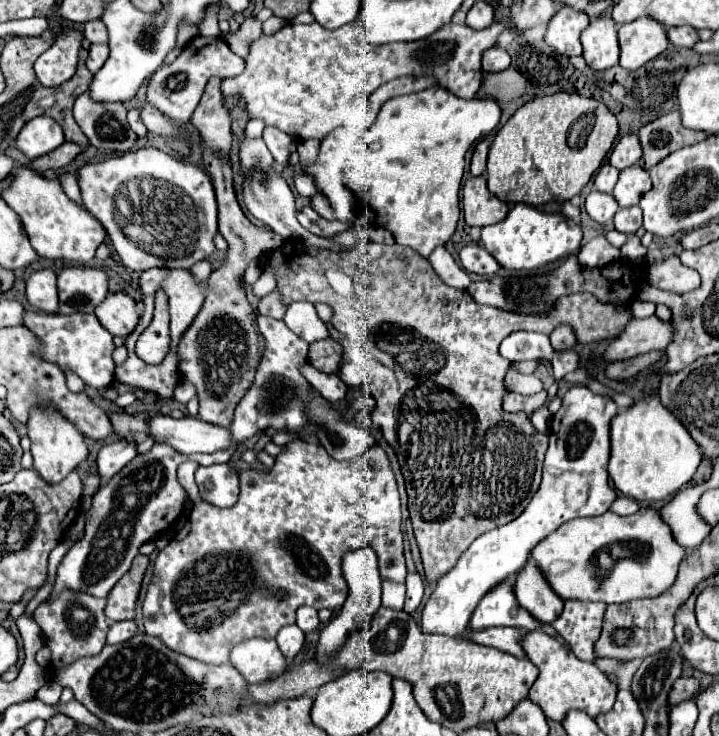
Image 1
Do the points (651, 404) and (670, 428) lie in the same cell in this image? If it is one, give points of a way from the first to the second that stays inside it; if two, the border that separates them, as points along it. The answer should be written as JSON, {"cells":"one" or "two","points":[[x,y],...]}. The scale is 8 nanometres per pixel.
{"cells":"one","points":[[657,417]]}

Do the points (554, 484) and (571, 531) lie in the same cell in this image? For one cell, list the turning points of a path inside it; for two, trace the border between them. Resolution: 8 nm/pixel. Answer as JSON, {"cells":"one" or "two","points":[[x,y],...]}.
{"cells":"two","points":[[531,559],[534,548],[541,545],[562,524],[574,518],[599,516],[610,511]]}

